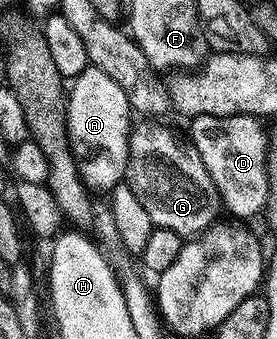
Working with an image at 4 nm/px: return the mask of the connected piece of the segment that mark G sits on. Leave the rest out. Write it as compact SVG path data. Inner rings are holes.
M149 118L145 124L134 123L129 134L129 161L125 171L124 183L143 202L143 210L151 214L151 222L159 228L175 230L183 238L192 238L205 231L218 219L217 211L222 211L221 197L217 195L215 182L211 182L211 174L207 174L207 166L203 166L203 158L199 158L199 150L184 135L172 132L167 125Z

